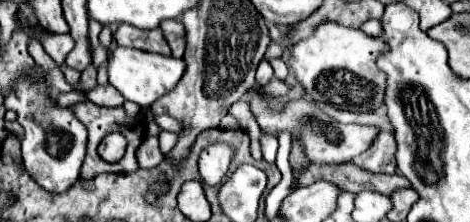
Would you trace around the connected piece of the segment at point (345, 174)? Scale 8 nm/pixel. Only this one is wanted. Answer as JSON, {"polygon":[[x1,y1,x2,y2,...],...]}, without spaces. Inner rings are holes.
{"polygon":[[347,161,341,165,307,165,299,169,297,183,299,185,311,185,315,181,329,181,337,185,339,189,359,193,363,189,379,191,383,195,391,195,399,187,409,187,409,181,403,175,377,175,367,169,357,167,355,163]]}

